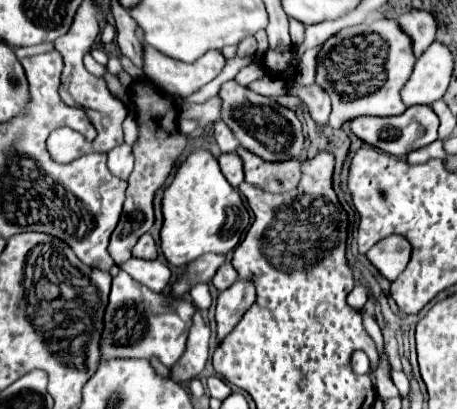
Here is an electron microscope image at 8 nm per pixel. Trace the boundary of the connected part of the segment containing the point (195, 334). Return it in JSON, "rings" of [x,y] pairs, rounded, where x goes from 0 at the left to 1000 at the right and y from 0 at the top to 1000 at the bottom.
{"rings":[[[425,770],[425,795],[411,824],[407,863],[398,878],[376,897],[376,932],[385,936],[411,936],[429,917],[442,912],[451,878],[455,878],[455,829],[460,829],[460,800],[446,790],[442,770]]]}

